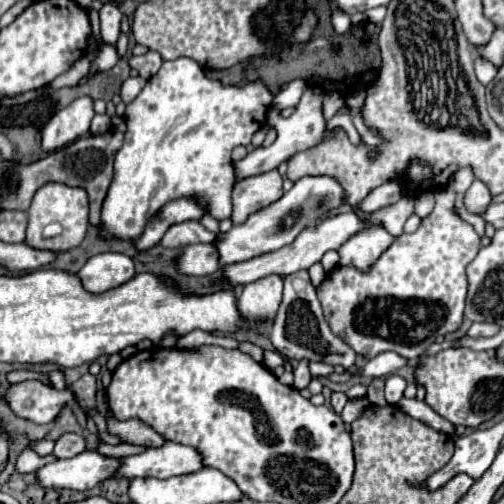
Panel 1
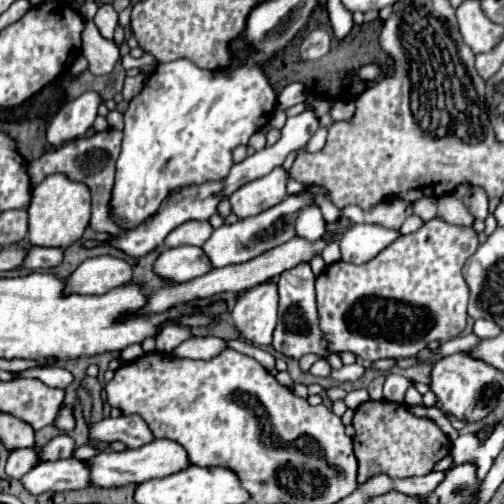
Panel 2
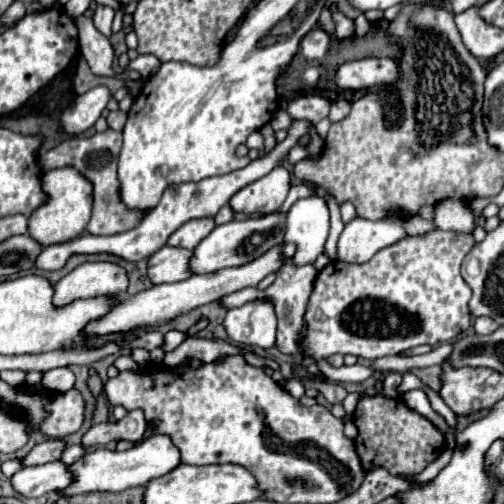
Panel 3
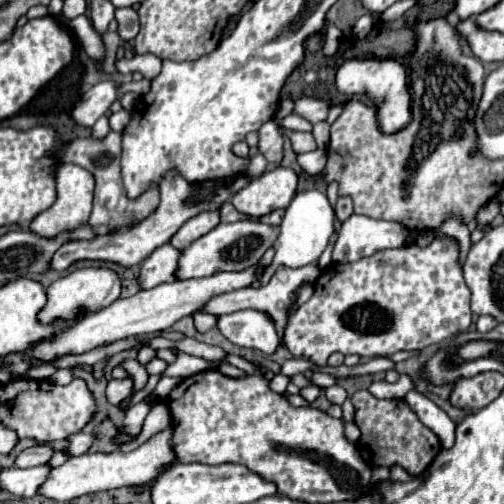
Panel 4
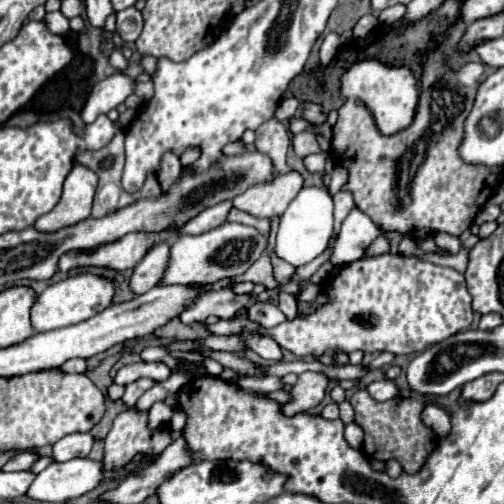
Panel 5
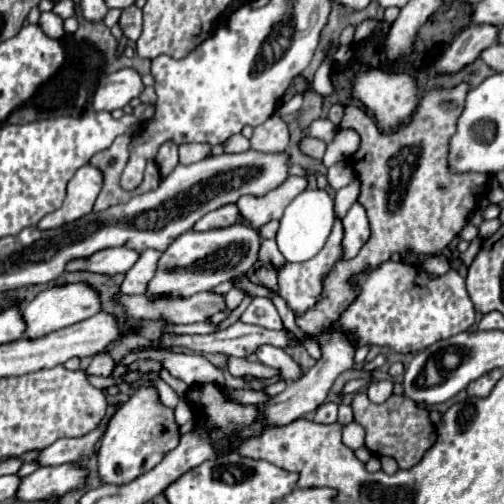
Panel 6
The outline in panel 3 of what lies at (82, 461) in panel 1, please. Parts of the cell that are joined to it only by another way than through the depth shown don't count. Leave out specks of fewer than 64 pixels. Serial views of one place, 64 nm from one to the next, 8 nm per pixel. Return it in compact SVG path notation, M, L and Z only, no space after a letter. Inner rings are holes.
M56 460L42 466L30 466L22 468L12 476L12 486L28 498L44 496L50 490L64 488L68 484L68 464Z

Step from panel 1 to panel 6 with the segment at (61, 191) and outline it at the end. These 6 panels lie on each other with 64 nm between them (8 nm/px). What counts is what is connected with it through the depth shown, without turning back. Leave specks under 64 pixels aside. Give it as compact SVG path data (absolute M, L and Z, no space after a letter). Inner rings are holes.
M90 164L78 168L72 180L68 182L68 192L62 206L56 212L44 216L38 222L38 228L40 230L60 228L60 224L70 224L72 220L86 216L88 212L92 212L100 188L102 188L102 174L98 168Z

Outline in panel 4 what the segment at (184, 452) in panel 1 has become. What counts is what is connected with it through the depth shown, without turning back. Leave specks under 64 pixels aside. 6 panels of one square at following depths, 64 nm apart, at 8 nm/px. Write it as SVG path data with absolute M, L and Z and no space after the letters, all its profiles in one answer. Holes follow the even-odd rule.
M168 427L156 436L152 436L148 442L144 442L140 448L132 452L86 452L82 456L70 458L64 466L52 468L48 480L40 488L38 494L48 496L58 502L70 502L78 496L100 492L100 490L116 490L116 488L126 488L126 486L144 486L156 480L168 466L174 464L176 454L171 446L172 428Z

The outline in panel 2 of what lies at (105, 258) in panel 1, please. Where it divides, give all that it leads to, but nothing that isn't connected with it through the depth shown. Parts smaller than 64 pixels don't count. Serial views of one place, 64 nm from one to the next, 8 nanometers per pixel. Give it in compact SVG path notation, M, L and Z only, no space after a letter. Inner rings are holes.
M96 256L84 260L74 274L66 278L66 294L106 294L112 288L124 286L132 280L132 268L126 260L116 256Z

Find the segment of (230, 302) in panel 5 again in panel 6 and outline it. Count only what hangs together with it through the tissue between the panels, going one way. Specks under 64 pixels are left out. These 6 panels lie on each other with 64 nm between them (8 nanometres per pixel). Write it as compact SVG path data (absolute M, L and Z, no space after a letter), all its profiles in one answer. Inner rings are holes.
M198 292L184 300L150 300L148 296L122 296L126 314L134 320L166 320L172 324L204 322L216 312L226 312L226 300L216 292Z

